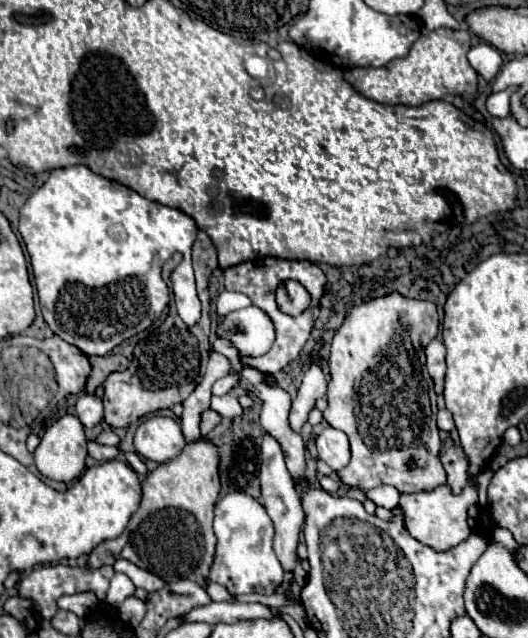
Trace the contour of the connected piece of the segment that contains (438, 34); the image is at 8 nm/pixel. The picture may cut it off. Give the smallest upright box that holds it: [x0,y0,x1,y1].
[343,29,477,105]

